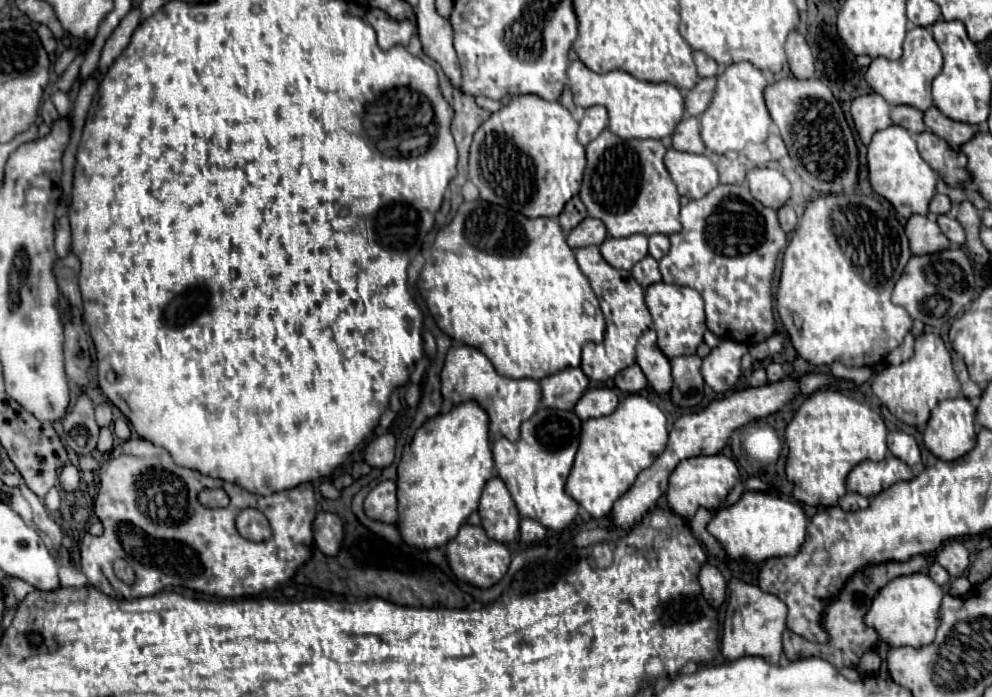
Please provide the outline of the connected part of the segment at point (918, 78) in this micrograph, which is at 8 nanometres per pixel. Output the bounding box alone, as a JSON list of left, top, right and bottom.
[866,27,942,111]

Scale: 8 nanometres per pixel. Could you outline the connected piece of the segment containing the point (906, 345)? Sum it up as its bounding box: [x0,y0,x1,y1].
[888,333,914,365]

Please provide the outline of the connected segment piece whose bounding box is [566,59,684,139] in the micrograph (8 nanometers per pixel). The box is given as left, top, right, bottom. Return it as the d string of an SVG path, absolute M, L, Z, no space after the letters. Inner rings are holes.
M572 61L568 67L570 89L578 107L602 105L608 111L608 129L622 139L664 139L676 129L676 123L684 117L684 97L680 89L668 83L646 83L632 77L626 71L610 71L598 75L590 71L582 61Z

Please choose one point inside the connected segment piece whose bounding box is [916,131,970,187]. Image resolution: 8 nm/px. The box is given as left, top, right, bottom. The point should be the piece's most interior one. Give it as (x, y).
(945, 160)

